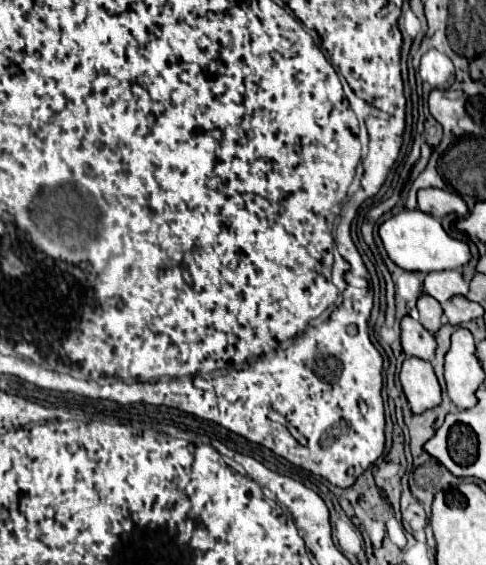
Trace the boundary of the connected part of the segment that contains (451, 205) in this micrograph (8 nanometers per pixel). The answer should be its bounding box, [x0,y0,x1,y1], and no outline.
[417,189,467,219]

